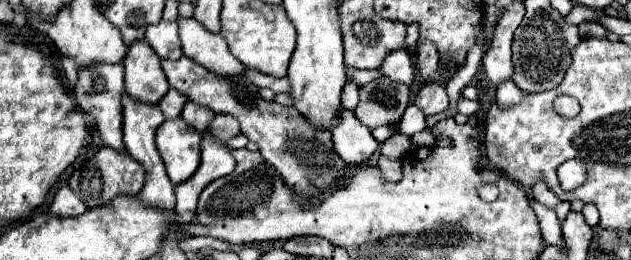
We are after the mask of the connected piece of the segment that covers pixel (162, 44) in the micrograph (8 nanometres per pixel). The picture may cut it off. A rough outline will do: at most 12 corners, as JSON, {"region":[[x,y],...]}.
{"region":[[176,21],[146,29],[146,41],[160,59],[184,55]]}

